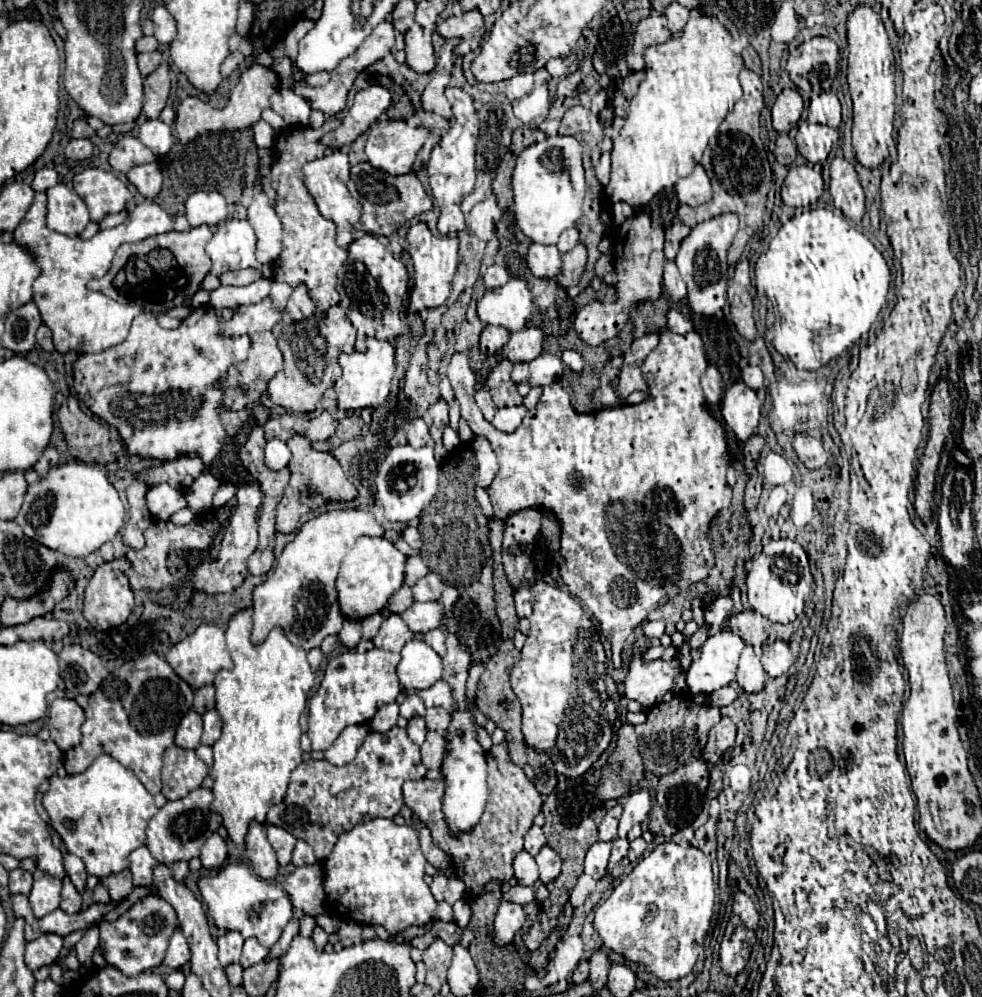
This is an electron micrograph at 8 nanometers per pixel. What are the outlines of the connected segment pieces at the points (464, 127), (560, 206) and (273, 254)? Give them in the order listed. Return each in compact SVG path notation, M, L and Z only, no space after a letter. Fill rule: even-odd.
M449 87L445 91L445 95L451 101L455 121L451 123L449 133L433 147L431 157L427 161L427 171L429 171L431 193L433 193L439 209L441 209L439 233L455 235L455 233L465 229L465 219L461 213L461 199L463 199L463 195L473 191L473 185L476 181L475 152L477 133L479 133L479 119L477 119L477 111L473 107L473 99L469 93L465 93L459 87Z
M555 135L521 151L511 175L511 191L515 201L515 221L523 235L533 243L555 245L559 235L573 227L581 217L585 177L579 141L575 137Z
M255 187L255 197L249 205L249 223L257 235L257 261L273 263L281 253L283 229L277 213L269 207L267 195L259 187Z

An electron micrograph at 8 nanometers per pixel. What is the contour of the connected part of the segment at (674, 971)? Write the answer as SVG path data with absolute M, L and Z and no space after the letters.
M673 841L659 843L633 867L633 871L613 889L613 893L595 907L593 927L603 939L603 945L623 955L625 961L645 967L647 973L663 981L677 981L693 971L695 961L703 951L703 939L709 931L715 905L715 889L717 885L713 881L711 859L703 851L695 847L681 847Z

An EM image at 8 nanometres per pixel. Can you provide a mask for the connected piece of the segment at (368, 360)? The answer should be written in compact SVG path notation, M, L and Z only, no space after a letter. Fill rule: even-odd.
M375 337L367 339L367 351L365 353L341 353L339 363L343 369L341 381L335 383L337 393L337 405L339 409L353 411L353 409L365 409L365 407L379 407L385 403L393 379L393 345L389 341L379 341Z

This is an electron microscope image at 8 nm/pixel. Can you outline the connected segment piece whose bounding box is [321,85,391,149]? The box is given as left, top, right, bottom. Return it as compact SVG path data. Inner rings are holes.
M369 85L357 91L351 109L347 111L345 119L341 121L339 129L325 133L323 143L331 149L341 149L351 145L359 135L363 135L391 103L391 93L381 85Z

